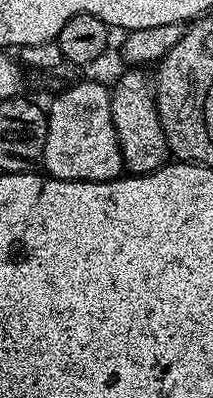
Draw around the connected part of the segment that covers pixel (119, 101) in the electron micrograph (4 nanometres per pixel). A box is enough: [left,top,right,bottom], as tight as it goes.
[111,70,169,174]

